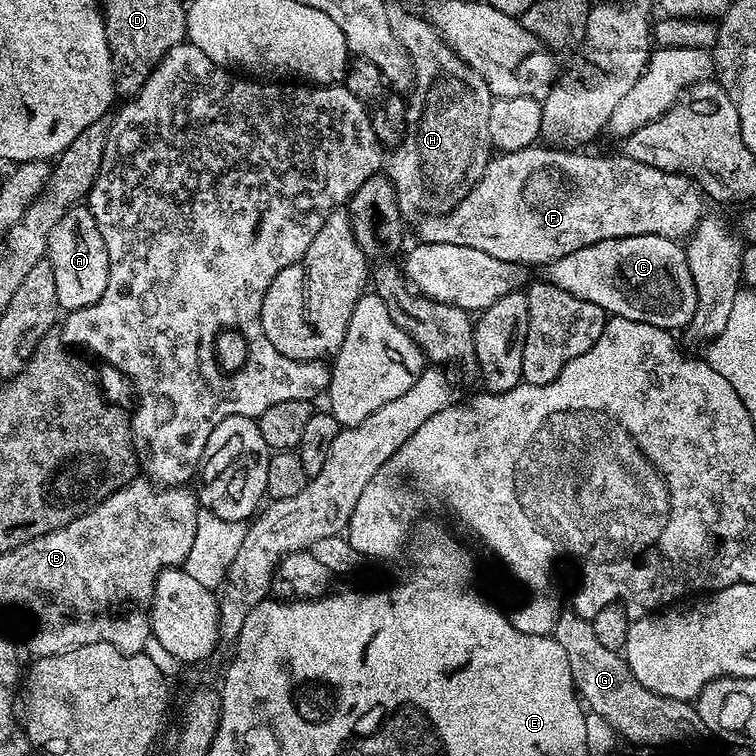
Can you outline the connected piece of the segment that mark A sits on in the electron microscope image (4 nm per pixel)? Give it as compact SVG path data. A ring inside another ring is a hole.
M77 206L66 210L66 214L58 218L54 230L50 230L46 259L50 266L54 266L54 286L58 289L61 309L73 312L98 302L98 298L106 294L106 282L110 274L106 242L91 208Z

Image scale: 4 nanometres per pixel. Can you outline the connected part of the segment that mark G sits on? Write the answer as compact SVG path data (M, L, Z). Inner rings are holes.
M571 610L561 611L553 625L552 637L566 653L572 683L585 707L604 718L621 739L624 737L642 746L678 744L686 740L692 748L705 739L706 729L695 705L691 701L654 694L642 686L624 656L598 642L589 619Z

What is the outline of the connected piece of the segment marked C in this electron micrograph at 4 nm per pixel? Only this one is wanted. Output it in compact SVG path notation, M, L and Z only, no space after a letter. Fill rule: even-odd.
M665 236L606 238L543 265L542 272L547 283L566 290L566 294L574 294L574 298L602 306L609 317L621 316L669 330L687 329L694 318L696 291L694 278L690 278L687 251Z

